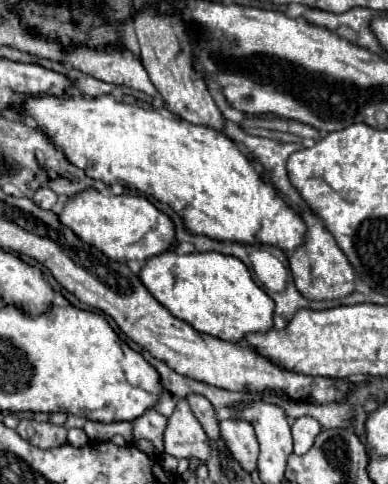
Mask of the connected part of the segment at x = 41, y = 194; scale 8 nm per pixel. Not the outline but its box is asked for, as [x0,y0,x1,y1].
[33,187,57,209]

